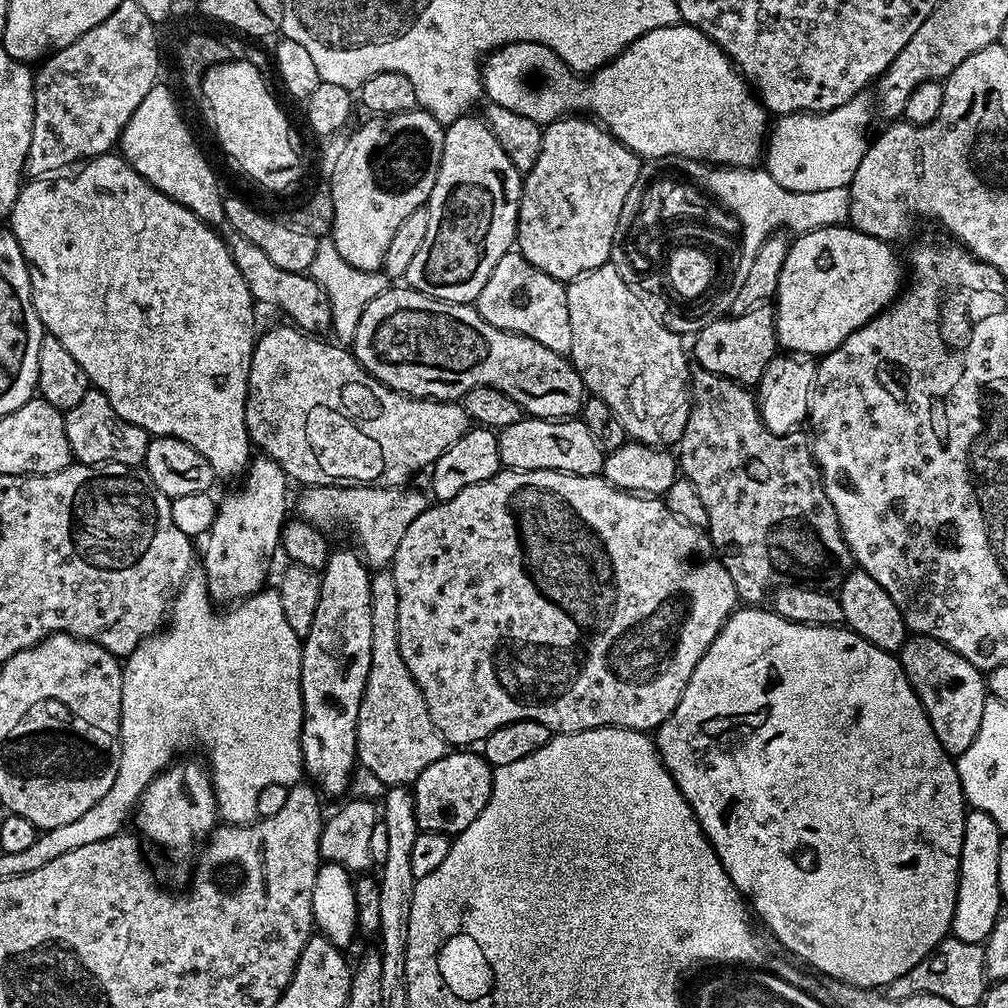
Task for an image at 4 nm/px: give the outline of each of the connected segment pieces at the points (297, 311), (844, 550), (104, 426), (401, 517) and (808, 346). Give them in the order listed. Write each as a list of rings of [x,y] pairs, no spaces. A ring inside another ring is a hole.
[[[234,231],[227,233],[226,243],[234,258],[234,266],[238,266],[238,274],[242,274],[242,282],[246,282],[253,301],[260,303],[261,300],[262,303],[285,312],[292,319],[289,321],[301,332],[324,334],[329,331],[332,307],[326,298],[324,288],[317,280],[313,280],[308,274],[278,270],[278,266],[274,266],[274,262],[270,262],[270,258],[262,254],[258,246],[254,246],[254,242],[246,242],[246,238]]]
[[[693,365],[689,369],[689,410],[687,416],[687,428],[682,434],[678,445],[678,468],[682,473],[683,479],[694,482],[698,494],[702,498],[702,503],[706,505],[706,514],[708,515],[708,527],[706,535],[712,542],[712,548],[719,556],[722,566],[726,566],[726,574],[730,574],[730,582],[734,582],[737,597],[745,605],[756,606],[761,603],[760,600],[784,587],[786,584],[803,584],[805,586],[823,586],[828,590],[839,589],[841,582],[849,572],[853,571],[854,561],[852,551],[848,548],[848,543],[844,540],[844,535],[838,522],[838,514],[834,506],[830,506],[830,498],[826,498],[824,484],[820,480],[820,470],[816,467],[816,458],[812,455],[812,445],[807,439],[804,440],[800,434],[791,436],[775,436],[766,430],[766,426],[760,417],[758,400],[755,395],[752,396],[747,387],[742,384],[735,384],[733,380],[721,379],[715,376],[710,370],[706,370],[700,365]],[[706,384],[712,393],[708,396],[706,404]]]
[[[90,390],[78,406],[64,413],[64,425],[70,450],[79,463],[125,464],[131,468],[143,465],[150,439],[148,432],[142,426],[134,426],[134,422],[126,422],[126,418],[118,418],[104,392]]]
[[[308,486],[303,489],[304,492],[300,496],[300,512],[298,512],[299,519],[306,520],[310,524],[315,524],[317,528],[321,530],[329,530],[328,528],[332,528],[335,524],[345,524],[346,527],[349,528],[350,531],[353,532],[354,535],[358,538],[358,546],[357,549],[361,554],[364,562],[368,564],[371,569],[380,570],[384,567],[387,567],[397,552],[398,544],[402,540],[402,534],[406,534],[406,530],[410,526],[410,522],[414,522],[414,518],[418,518],[418,514],[422,514],[424,509],[429,507],[430,500],[427,495],[423,496],[420,492],[404,492],[408,490],[401,490],[396,486],[328,486],[332,488],[320,488],[321,486]]]
[[[851,226],[819,228],[801,232],[788,245],[782,274],[778,274],[778,290],[774,301],[776,342],[785,353],[801,352],[813,358],[823,358],[834,351],[854,330],[868,324],[897,299],[902,288],[900,264],[892,253],[891,243],[862,234]]]

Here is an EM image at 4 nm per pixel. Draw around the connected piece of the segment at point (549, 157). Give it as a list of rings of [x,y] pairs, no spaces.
[[[569,114],[547,125],[543,129],[542,150],[538,154],[538,162],[528,172],[523,173],[520,185],[520,209],[518,210],[518,222],[516,223],[515,247],[526,257],[538,270],[550,274],[556,280],[571,282],[577,276],[583,276],[585,272],[594,270],[598,266],[609,263],[611,254],[611,244],[614,242],[615,227],[618,226],[619,214],[622,212],[622,204],[626,199],[626,194],[634,186],[640,176],[642,165],[641,157],[631,152],[622,142],[618,142],[612,137],[612,133],[607,128],[601,126],[595,119],[585,118],[580,114]]]

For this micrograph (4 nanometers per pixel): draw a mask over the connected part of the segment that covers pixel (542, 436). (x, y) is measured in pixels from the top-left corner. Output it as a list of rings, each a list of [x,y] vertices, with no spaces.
[[[525,418],[514,426],[499,429],[498,450],[500,462],[505,469],[518,472],[550,470],[569,472],[575,476],[598,476],[604,471],[605,452],[594,442],[594,434],[580,418]]]

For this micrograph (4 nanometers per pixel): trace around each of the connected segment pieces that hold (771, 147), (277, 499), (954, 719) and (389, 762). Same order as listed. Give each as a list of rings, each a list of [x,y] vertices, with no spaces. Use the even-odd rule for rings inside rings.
[[[861,94],[859,96],[855,96],[850,102],[846,102],[842,106],[838,106],[834,110],[830,110],[829,112],[791,112],[789,116],[782,116],[779,117],[775,122],[777,123],[776,125],[773,126],[771,125],[770,131],[767,133],[766,136],[766,151],[763,153],[762,156],[762,164],[763,167],[766,169],[766,171],[774,178],[774,182],[778,182],[778,186],[782,186],[786,190],[790,190],[791,192],[813,192],[814,190],[834,190],[835,188],[847,188],[848,183],[852,181],[854,178],[854,170],[858,170],[858,162],[862,162],[862,158],[864,157],[864,151],[867,150],[869,143],[870,143],[870,135],[868,136],[868,123],[871,122],[872,116],[874,120],[874,104],[871,99],[867,100],[867,95]]]
[[[260,454],[249,463],[241,488],[216,506],[216,517],[206,533],[204,569],[208,595],[220,606],[232,606],[261,591],[272,568],[272,555],[280,548],[280,531],[288,512],[288,475],[270,457]],[[208,540],[208,541],[207,541]]]
[[[915,634],[909,635],[904,641],[898,659],[910,686],[916,691],[930,718],[930,726],[934,726],[938,742],[942,742],[942,750],[946,750],[953,758],[961,756],[970,742],[974,742],[978,726],[982,726],[986,680],[981,669],[966,662],[966,658],[950,650],[950,646],[929,636]]]
[[[388,570],[377,571],[372,576],[372,629],[374,642],[370,654],[370,674],[362,694],[362,706],[358,710],[356,757],[359,765],[374,774],[385,786],[406,786],[415,783],[418,774],[426,766],[444,756],[448,744],[433,726],[426,702],[410,670],[406,670],[406,662],[402,662],[402,650],[398,650],[398,586],[394,586],[394,578]]]

